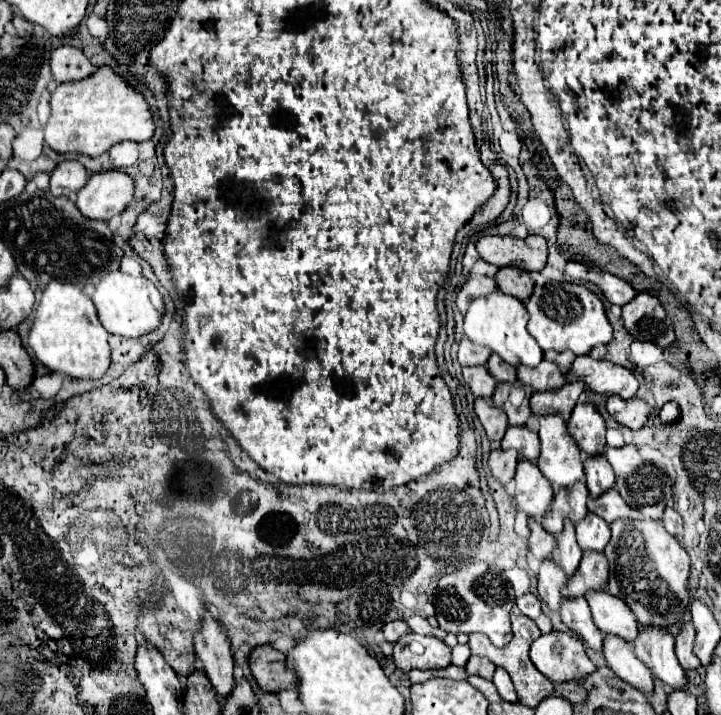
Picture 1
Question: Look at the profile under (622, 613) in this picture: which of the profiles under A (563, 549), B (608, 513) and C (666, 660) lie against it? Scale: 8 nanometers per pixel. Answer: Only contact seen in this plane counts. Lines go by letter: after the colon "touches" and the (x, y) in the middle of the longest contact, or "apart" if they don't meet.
A: apart
B: apart
C: touches (637, 636)

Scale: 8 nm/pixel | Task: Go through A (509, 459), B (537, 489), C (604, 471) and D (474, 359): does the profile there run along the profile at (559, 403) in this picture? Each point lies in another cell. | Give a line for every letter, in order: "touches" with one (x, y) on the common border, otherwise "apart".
A: apart
B: apart
C: apart
D: apart

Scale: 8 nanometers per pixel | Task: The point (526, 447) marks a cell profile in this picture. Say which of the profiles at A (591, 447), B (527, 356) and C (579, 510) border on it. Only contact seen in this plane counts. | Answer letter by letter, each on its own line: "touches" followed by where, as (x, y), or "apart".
A: apart
B: apart
C: apart

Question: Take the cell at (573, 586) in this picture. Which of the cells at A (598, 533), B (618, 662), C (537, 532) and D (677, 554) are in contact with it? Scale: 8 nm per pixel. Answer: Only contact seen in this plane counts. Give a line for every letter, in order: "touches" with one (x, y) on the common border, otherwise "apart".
A: touches (593, 551)
B: apart
C: apart
D: touches (608, 569)

